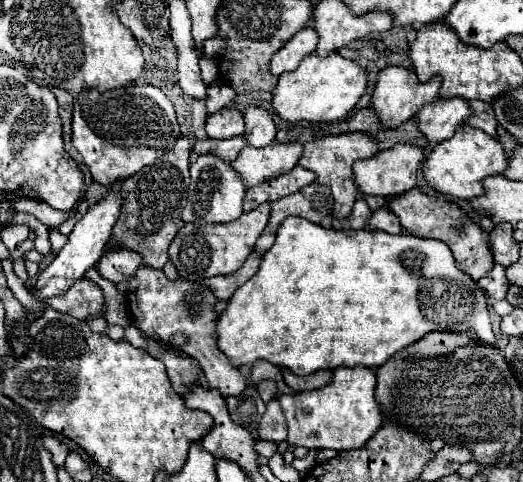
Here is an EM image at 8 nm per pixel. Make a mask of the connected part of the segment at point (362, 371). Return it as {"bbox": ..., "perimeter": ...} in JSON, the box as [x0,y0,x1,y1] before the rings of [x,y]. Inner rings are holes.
{"bbox":[277,367,381,451],"perimeter":[[[337,367],[333,371],[331,383],[315,391],[303,391],[295,395],[279,395],[277,401],[283,407],[287,429],[289,429],[289,445],[293,449],[335,449],[349,451],[361,449],[373,437],[373,433],[381,427],[381,411],[377,411],[375,403],[375,371],[369,367]]]}

